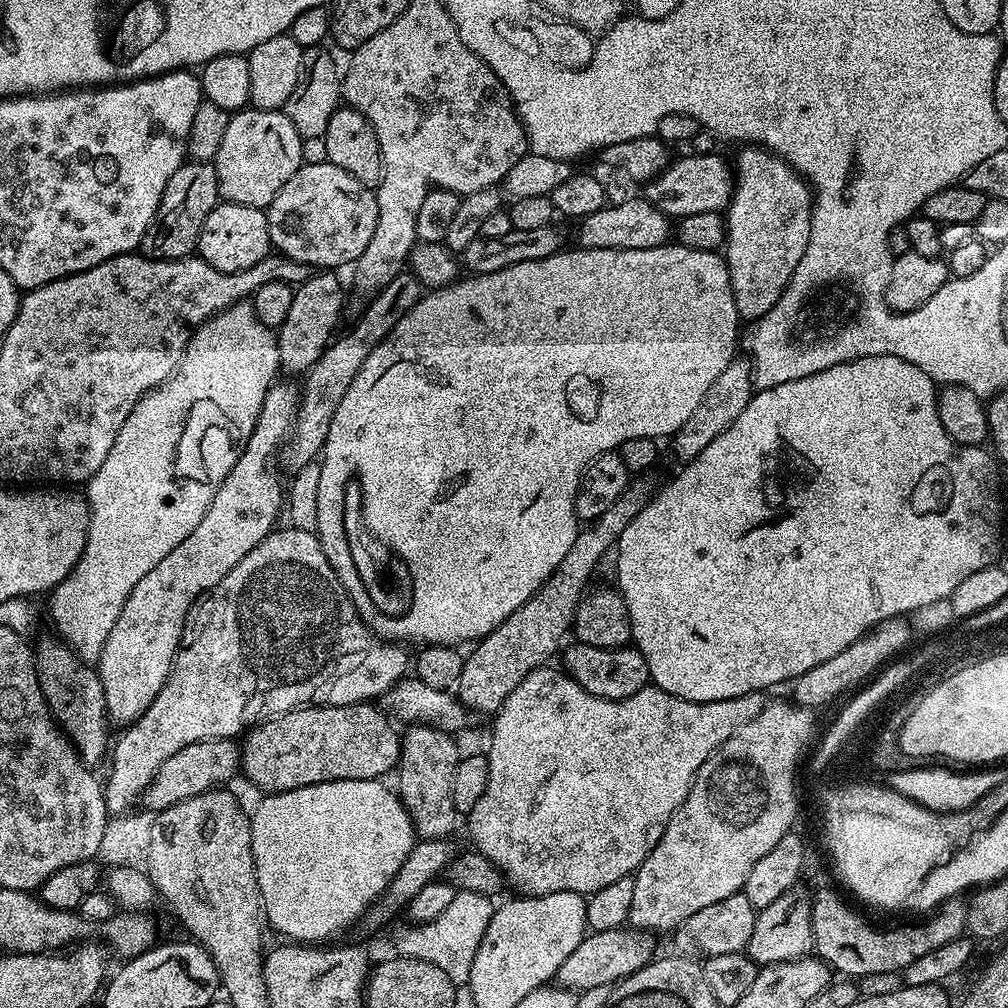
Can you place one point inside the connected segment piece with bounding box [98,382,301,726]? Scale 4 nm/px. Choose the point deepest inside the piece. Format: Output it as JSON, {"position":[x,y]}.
{"position":[136,660]}

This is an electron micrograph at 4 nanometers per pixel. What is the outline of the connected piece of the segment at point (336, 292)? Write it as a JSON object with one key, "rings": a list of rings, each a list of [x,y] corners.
{"rings":[[[320,270],[309,275],[305,284],[294,291],[294,302],[290,302],[290,310],[286,313],[286,322],[276,332],[280,367],[286,373],[305,373],[318,362],[318,358],[328,349],[337,331],[336,323],[340,320],[340,311],[344,308],[344,288],[335,271]]]}

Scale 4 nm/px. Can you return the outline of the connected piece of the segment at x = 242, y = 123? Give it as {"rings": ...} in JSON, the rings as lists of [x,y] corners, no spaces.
{"rings":[[[248,106],[231,113],[222,146],[218,146],[214,161],[220,200],[229,204],[267,209],[274,202],[278,190],[282,190],[282,186],[294,178],[304,163],[303,145],[298,130],[294,130],[294,122],[290,122],[282,110],[271,112]]]}

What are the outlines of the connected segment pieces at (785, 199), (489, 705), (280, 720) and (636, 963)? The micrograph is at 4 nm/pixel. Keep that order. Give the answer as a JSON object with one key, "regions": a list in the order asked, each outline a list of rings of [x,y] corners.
{"regions":[[[[744,146],[739,151],[734,159],[734,187],[732,201],[726,209],[727,241],[722,255],[728,265],[736,312],[741,321],[755,322],[764,317],[774,302],[778,302],[794,274],[794,266],[798,266],[798,262],[802,262],[802,254],[806,254],[814,193],[799,171],[776,153],[759,146]]],[[[649,477],[633,479],[623,494],[609,510],[599,516],[591,526],[583,527],[576,535],[574,545],[562,558],[557,570],[550,576],[539,591],[518,608],[502,625],[477,641],[465,655],[462,678],[458,685],[458,699],[465,708],[476,712],[495,714],[502,702],[530,675],[535,668],[545,667],[552,655],[559,653],[562,638],[569,633],[580,597],[587,589],[588,578],[602,556],[611,551],[622,530],[630,524],[647,506],[654,495]]],[[[372,702],[359,704],[329,704],[305,706],[292,712],[283,712],[249,728],[240,744],[240,772],[258,786],[264,794],[298,790],[302,786],[314,786],[318,782],[335,780],[380,780],[400,763],[401,733],[387,711],[376,709]]],[[[631,926],[601,932],[589,931],[570,953],[570,958],[558,966],[555,983],[577,994],[594,990],[594,986],[615,986],[626,977],[635,976],[638,970],[651,965],[657,955],[656,944],[652,940],[655,940],[653,933],[641,932],[639,928]]]]}

